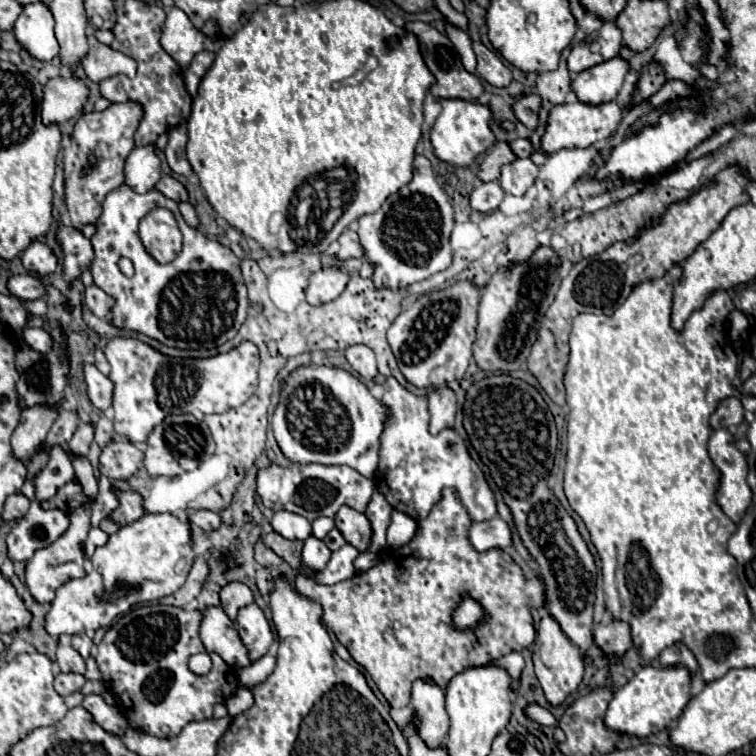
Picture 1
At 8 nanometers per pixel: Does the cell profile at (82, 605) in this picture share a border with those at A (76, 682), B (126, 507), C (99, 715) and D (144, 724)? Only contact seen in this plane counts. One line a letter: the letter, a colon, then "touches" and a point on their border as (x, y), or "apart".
A: apart
B: touches (133, 520)
C: apart
D: touches (133, 607)

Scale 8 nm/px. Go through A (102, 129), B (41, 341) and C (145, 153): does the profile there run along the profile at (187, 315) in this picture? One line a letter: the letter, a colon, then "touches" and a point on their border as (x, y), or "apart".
A: touches (103, 202)
B: apart
C: touches (138, 192)

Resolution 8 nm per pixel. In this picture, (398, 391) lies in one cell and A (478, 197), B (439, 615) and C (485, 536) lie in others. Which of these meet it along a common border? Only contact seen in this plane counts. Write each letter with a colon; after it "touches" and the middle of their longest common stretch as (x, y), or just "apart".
A: apart
B: touches (459, 499)
C: touches (485, 520)

